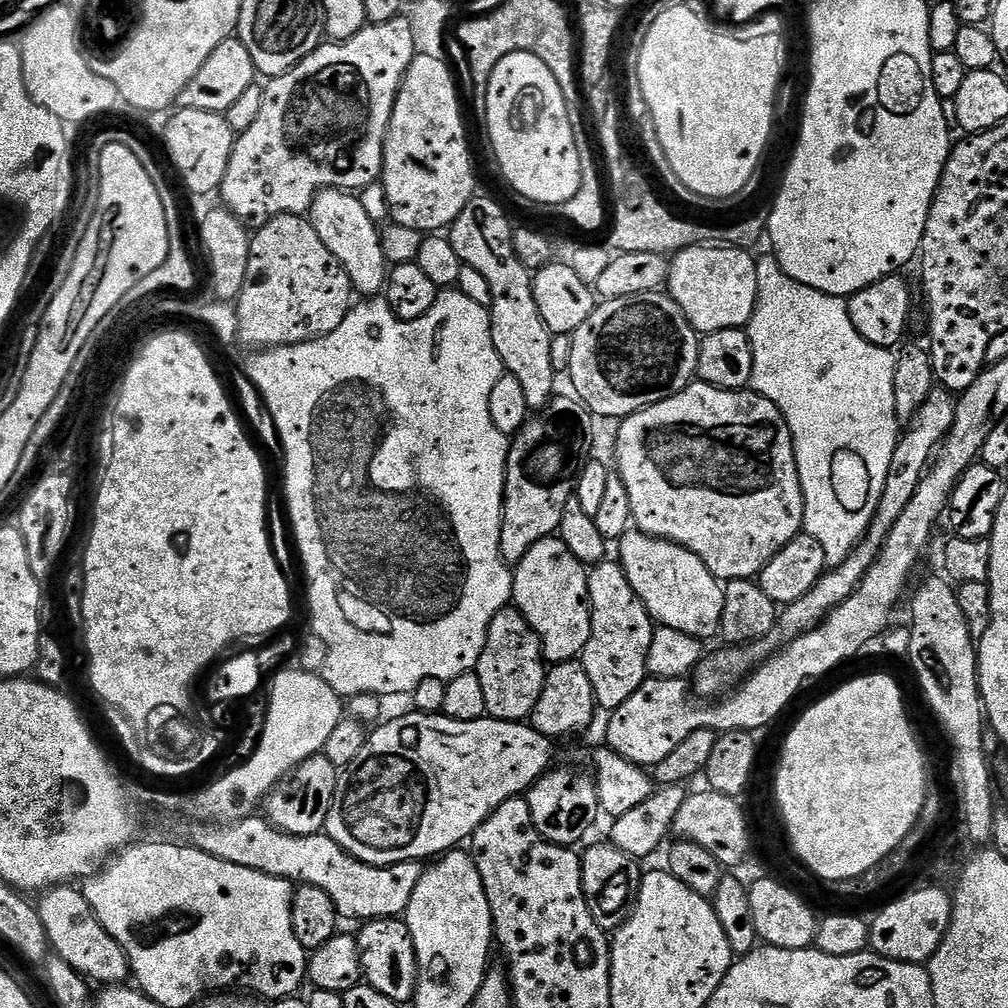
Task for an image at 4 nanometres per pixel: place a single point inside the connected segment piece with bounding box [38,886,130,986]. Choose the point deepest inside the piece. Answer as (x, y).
(73, 933)

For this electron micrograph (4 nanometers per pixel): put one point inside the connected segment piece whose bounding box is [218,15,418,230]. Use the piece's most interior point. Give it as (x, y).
(323, 124)

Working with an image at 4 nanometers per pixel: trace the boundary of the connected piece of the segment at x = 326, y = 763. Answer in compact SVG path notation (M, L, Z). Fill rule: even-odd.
M323 754L306 758L268 793L266 819L274 827L295 836L323 833L328 823L330 806L334 802L337 775L338 769L334 766L334 762L330 762L330 758L326 758Z

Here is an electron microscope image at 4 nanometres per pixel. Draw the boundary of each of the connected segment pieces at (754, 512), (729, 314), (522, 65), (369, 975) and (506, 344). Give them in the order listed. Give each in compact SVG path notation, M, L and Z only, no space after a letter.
M693 382L684 387L681 392L658 402L654 406L646 406L634 414L619 421L616 432L616 468L626 486L626 494L630 494L630 510L632 524L648 536L657 536L659 540L670 540L690 550L715 574L717 580L751 580L759 577L760 572L795 536L801 535L804 527L804 495L800 485L800 471L796 465L796 455L792 445L790 426L786 418L764 396L759 396L755 390L733 390L731 388L716 388L712 384Z
M694 244L671 257L667 295L686 314L697 334L727 328L747 329L758 298L757 257L751 251L727 246Z
M529 52L506 54L494 66L482 96L488 140L505 182L536 204L559 206L570 202L582 182L582 162L578 162L566 98L562 98L562 86L550 74L550 66Z
M403 919L369 920L358 932L360 970L363 979L378 994L386 994L397 1006L411 1001L416 995L416 952L412 949L410 930Z
M477 194L452 223L450 239L460 261L467 267L478 270L478 274L486 278L492 295L490 311L494 350L498 350L498 358L504 364L505 373L518 378L518 383L526 394L529 409L539 410L553 400L557 391L555 388L558 373L550 359L553 335L546 322L542 322L542 314L538 314L538 302L534 302L532 289L533 273L514 250L513 231L514 224L508 221L508 216L500 209L499 202Z

